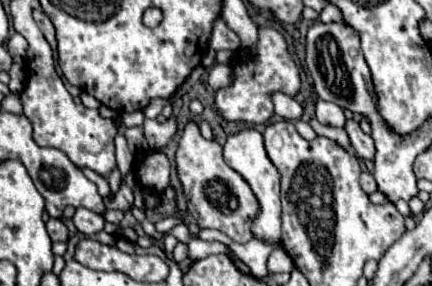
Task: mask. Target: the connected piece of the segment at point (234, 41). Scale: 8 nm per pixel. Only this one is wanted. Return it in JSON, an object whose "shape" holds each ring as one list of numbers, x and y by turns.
{"shape":[[219,17,215,21,215,27,213,27,213,33,209,37,209,47,213,47,215,51,219,49,231,49,231,51,237,51,241,47,241,41,239,37,223,23,223,19]]}

